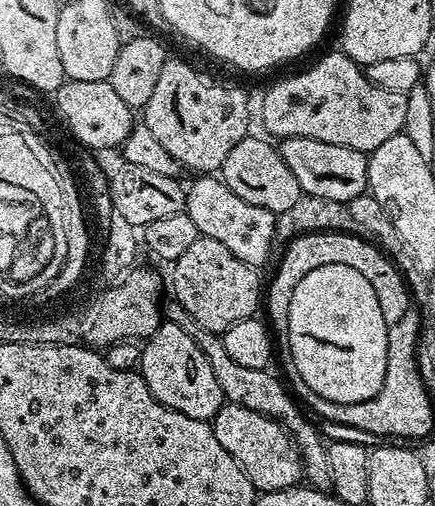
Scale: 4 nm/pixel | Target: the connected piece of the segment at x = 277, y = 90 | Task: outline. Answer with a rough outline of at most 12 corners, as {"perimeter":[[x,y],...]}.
{"perimeter":[[336,53],[264,93],[263,127],[370,153],[408,96]]}

